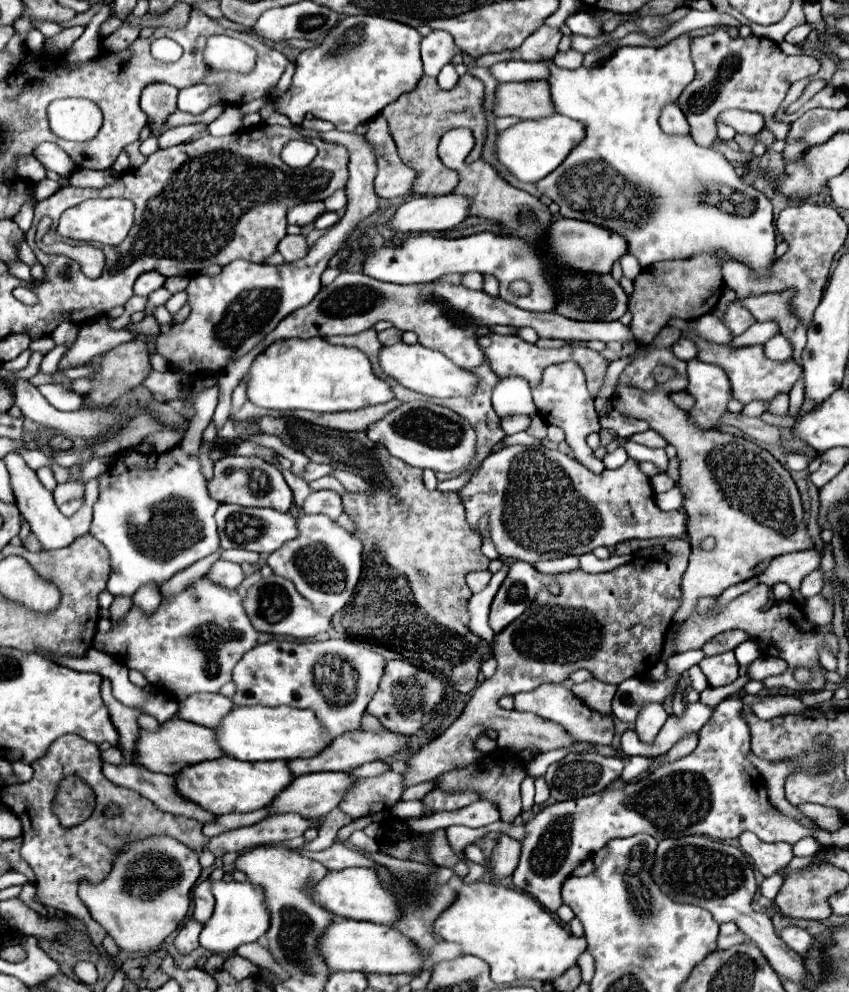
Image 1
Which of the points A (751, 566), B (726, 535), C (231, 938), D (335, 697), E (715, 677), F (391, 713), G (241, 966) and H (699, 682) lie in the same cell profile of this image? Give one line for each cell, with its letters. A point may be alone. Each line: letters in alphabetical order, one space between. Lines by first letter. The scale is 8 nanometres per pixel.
A B
C
D
E
F
G
H

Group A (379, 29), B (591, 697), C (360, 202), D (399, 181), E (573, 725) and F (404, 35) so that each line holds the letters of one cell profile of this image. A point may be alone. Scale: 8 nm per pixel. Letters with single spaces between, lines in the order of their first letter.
A F
B
C
D
E

